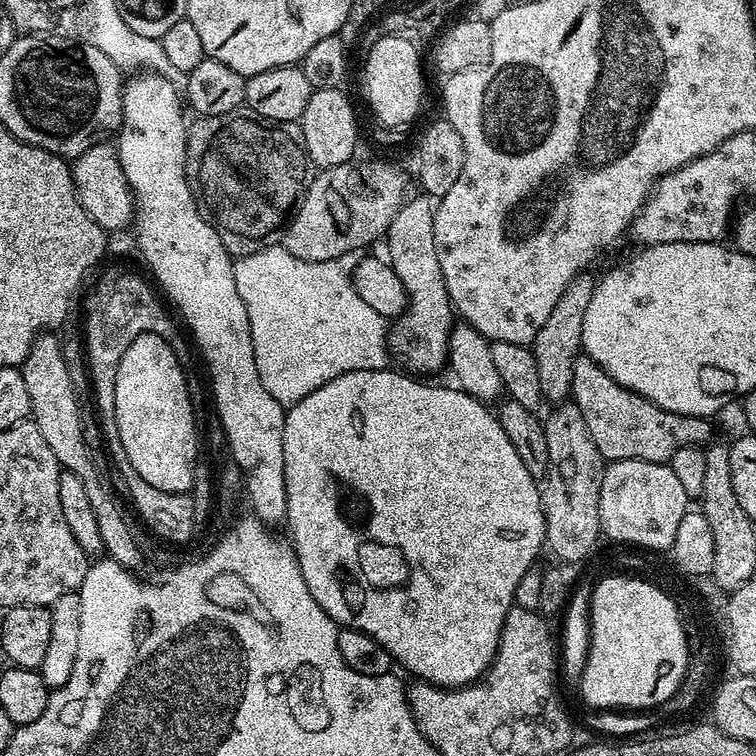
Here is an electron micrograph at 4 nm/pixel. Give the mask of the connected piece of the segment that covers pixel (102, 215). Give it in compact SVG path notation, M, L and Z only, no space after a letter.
M105 142L90 146L86 154L75 157L70 164L72 181L78 202L94 222L104 229L105 233L119 232L127 229L134 220L134 201L132 191L128 188L126 174L122 170L120 156L115 143Z

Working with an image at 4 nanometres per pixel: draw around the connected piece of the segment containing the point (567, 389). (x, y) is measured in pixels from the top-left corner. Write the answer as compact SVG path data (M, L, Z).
M588 270L578 273L570 282L570 286L562 290L550 318L546 318L542 330L538 330L531 342L534 362L538 366L540 394L545 401L562 402L571 393L574 362L582 355L582 322L586 318L586 306L596 289L597 277L591 276L590 273Z

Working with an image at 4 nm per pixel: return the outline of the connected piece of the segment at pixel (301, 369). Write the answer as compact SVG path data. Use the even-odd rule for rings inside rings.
M283 246L263 248L249 256L239 257L232 265L238 298L242 298L242 306L246 306L246 318L250 322L250 338L254 346L254 362L258 366L258 378L262 378L262 386L266 386L270 398L274 398L279 404L294 405L302 398L306 398L306 394L314 394L314 390L318 390L318 386L326 386L326 382L330 382L347 372L378 370L379 368L389 367L390 362L386 357L388 353L388 328L386 327L385 317L380 316L378 310L374 310L366 302L362 302L362 298L358 298L358 294L352 285L351 275L345 269L343 272L339 268L340 266L334 260L306 262L302 258L294 258L294 254L287 252Z

